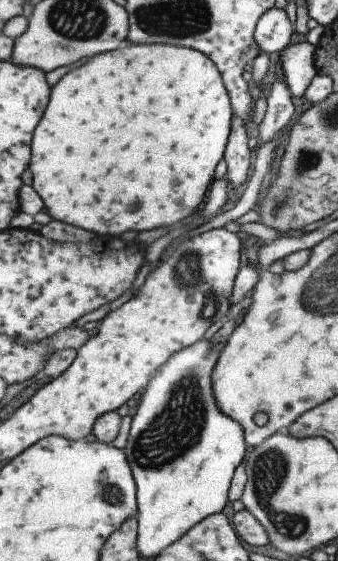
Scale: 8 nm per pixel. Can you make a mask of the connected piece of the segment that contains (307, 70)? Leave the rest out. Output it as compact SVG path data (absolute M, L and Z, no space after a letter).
M313 40L288 43L279 52L281 73L286 77L286 85L292 97L302 97L305 86L314 76L313 54L315 43Z

